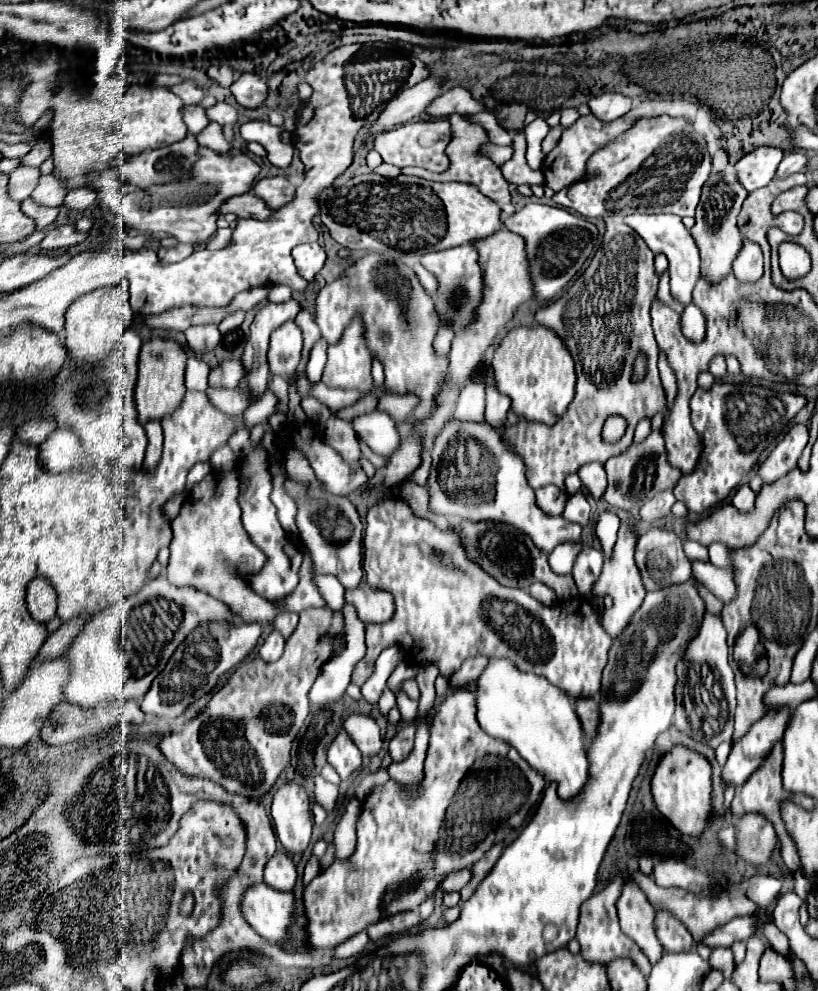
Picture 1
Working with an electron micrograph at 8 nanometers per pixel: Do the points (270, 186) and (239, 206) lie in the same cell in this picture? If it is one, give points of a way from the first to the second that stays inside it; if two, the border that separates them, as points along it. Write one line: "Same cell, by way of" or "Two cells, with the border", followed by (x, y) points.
Two cells, with the border (252, 191), (258, 197), (264, 199), (266, 205), (274, 211)

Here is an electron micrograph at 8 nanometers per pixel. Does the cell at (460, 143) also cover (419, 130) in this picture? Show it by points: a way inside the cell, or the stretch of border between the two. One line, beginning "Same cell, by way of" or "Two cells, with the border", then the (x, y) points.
Two cells, with the border (401, 168), (416, 166), (438, 173), (448, 169), (449, 159), (445, 152), (449, 138), (451, 138), (451, 127), (448, 118)

